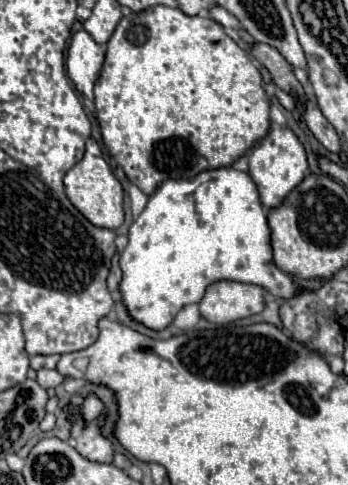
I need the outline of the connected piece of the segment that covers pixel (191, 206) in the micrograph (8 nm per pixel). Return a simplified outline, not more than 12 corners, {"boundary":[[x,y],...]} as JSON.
{"boundary":[[164,180],[130,226],[120,292],[164,330],[216,280],[280,300],[258,186]]}

